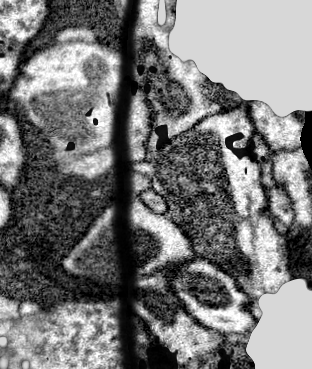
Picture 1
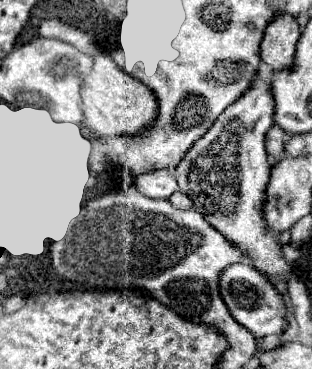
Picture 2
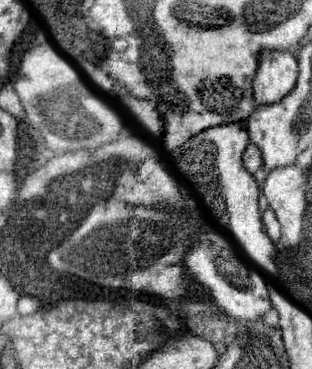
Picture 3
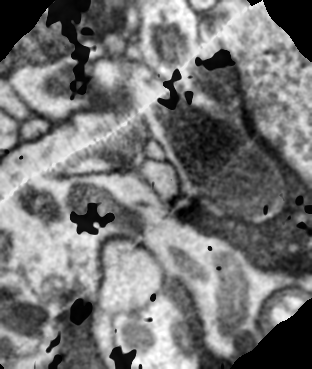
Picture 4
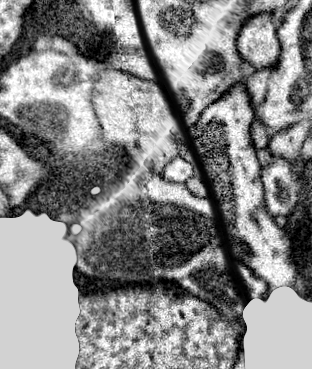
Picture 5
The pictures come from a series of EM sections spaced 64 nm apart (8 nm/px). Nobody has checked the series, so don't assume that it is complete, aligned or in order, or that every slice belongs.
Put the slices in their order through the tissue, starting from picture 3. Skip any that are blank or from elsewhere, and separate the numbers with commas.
3, 1, 5, 2, 4

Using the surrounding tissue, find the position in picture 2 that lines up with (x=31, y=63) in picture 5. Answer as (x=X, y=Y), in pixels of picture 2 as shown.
(x=36, y=51)

